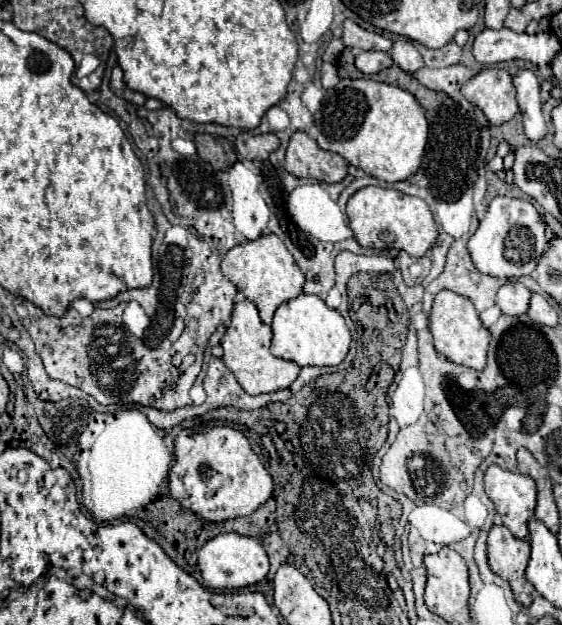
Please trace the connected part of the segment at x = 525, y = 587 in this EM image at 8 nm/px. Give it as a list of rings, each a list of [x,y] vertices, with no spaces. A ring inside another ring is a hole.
[[[493,525],[487,535],[487,555],[491,571],[509,581],[517,603],[527,607],[533,599],[533,585],[525,579],[529,541],[513,537],[505,525]]]

